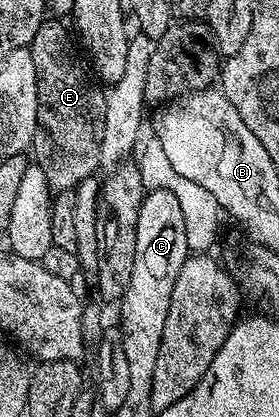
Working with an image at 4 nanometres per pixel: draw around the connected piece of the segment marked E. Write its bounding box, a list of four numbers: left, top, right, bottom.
[28,18,105,194]

